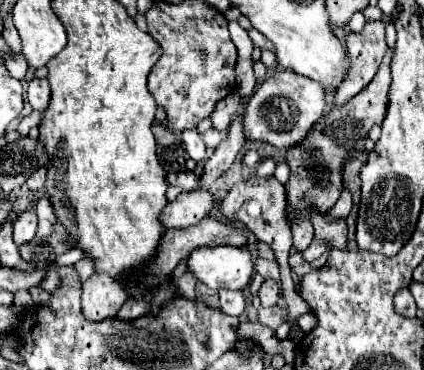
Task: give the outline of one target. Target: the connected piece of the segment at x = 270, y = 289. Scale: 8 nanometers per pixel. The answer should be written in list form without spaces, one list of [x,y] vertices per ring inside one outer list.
[[[267,279],[261,289],[259,289],[259,299],[261,299],[261,307],[273,307],[277,305],[279,299],[279,283]]]

